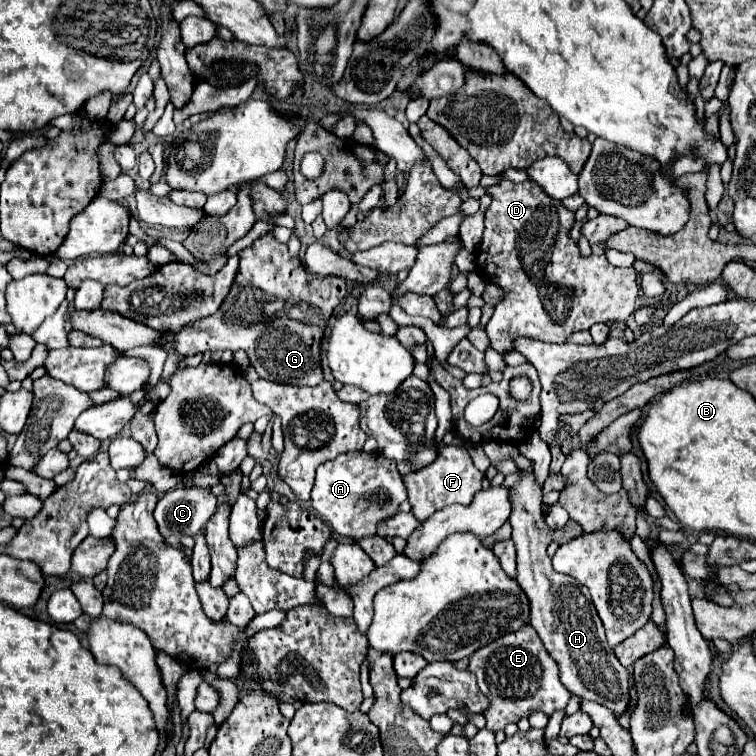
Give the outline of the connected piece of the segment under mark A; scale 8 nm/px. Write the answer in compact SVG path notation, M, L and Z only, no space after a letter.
M352 451L338 455L316 469L310 505L334 533L360 541L364 537L374 537L378 523L396 515L400 511L400 503L406 499L408 491L404 489L404 481L392 459L382 453Z

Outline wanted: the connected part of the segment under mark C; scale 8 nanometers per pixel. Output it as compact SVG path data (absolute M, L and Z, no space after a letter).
M180 487L168 491L158 501L154 509L154 519L158 523L162 537L170 537L170 535L196 537L202 531L204 521L208 521L208 517L212 517L214 511L216 511L216 495L210 493L210 487Z

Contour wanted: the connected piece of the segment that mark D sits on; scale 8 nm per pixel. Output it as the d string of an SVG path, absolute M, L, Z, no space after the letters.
M502 179L488 193L494 201L486 211L486 229L476 251L476 263L480 275L484 273L490 283L506 291L504 301L496 305L486 325L488 339L498 353L512 351L518 335L566 343L572 333L586 331L594 323L624 321L634 313L636 271L614 267L596 255L582 259L578 245L568 239L574 213L562 201L548 197L532 181L512 183Z

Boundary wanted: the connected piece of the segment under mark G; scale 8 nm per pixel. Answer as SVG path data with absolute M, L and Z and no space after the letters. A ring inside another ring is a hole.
M270 233L258 237L248 249L240 251L240 269L232 291L224 299L224 305L210 317L184 327L174 335L174 341L166 341L164 349L170 351L160 383L168 383L168 377L176 373L176 363L182 355L204 353L206 349L230 349L246 351L250 365L262 379L286 385L310 385L316 387L322 379L322 337L330 323L334 309L346 297L346 281L340 277L314 277L306 271L300 259L290 257L288 247L278 243ZM272 305L282 305L282 313ZM252 315L270 315L262 323L252 323Z

